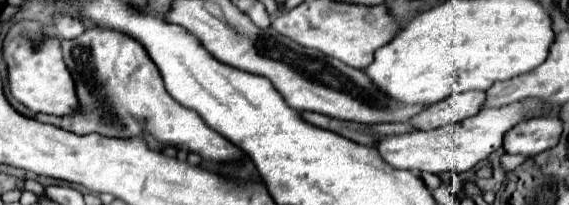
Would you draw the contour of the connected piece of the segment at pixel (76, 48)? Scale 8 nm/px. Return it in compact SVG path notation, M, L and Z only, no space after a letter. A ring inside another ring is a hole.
M99 27L87 29L83 35L67 41L63 39L63 59L73 75L79 109L65 117L35 115L41 123L51 123L71 133L99 133L103 137L119 139L155 139L161 145L171 145L187 153L199 153L207 161L229 163L243 161L245 153L229 143L223 135L209 129L203 119L191 109L175 103L165 91L163 79L151 63L149 55L127 35L115 35L115 31L99 31ZM149 121L149 131L147 131Z

